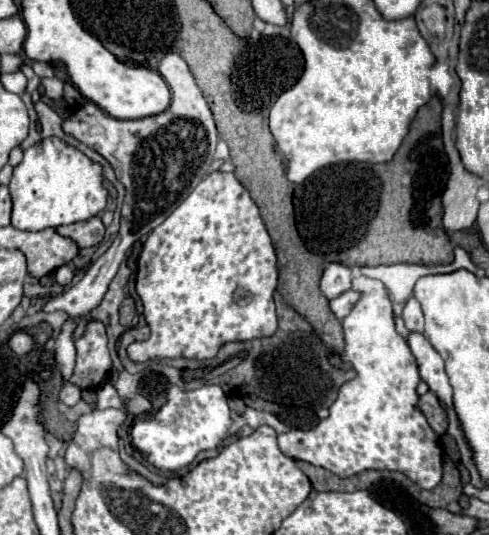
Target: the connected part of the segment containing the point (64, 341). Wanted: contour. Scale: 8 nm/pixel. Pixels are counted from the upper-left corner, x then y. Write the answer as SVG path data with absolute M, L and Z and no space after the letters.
M166 54L160 60L156 60L156 58L144 60L142 56L132 56L132 58L134 58L134 62L146 64L164 76L164 80L168 82L170 94L172 94L172 102L170 102L168 110L154 114L154 116L138 118L138 120L118 120L118 118L108 116L106 112L102 112L96 104L88 102L72 118L64 120L64 130L70 132L72 136L76 136L80 142L94 148L96 152L100 152L112 164L118 180L126 186L126 190L130 194L122 206L124 222L120 222L120 232L114 238L112 246L90 266L90 270L78 282L72 284L72 288L64 290L62 296L48 300L42 306L44 312L64 310L70 314L70 322L64 324L60 336L56 338L56 360L58 360L62 376L64 376L64 386L60 390L60 402L64 402L66 406L76 406L76 402L80 400L80 394L82 394L80 388L68 384L68 378L74 368L74 358L76 358L76 350L74 350L74 342L72 342L74 320L100 304L100 300L104 298L104 294L108 290L110 280L114 278L120 262L126 256L126 250L140 236L146 236L158 224L162 224L172 214L172 210L196 188L200 178L204 178L208 174L210 164L214 160L214 148L218 142L218 132L216 132L208 102L204 100L200 88L196 86L194 78L180 54Z

